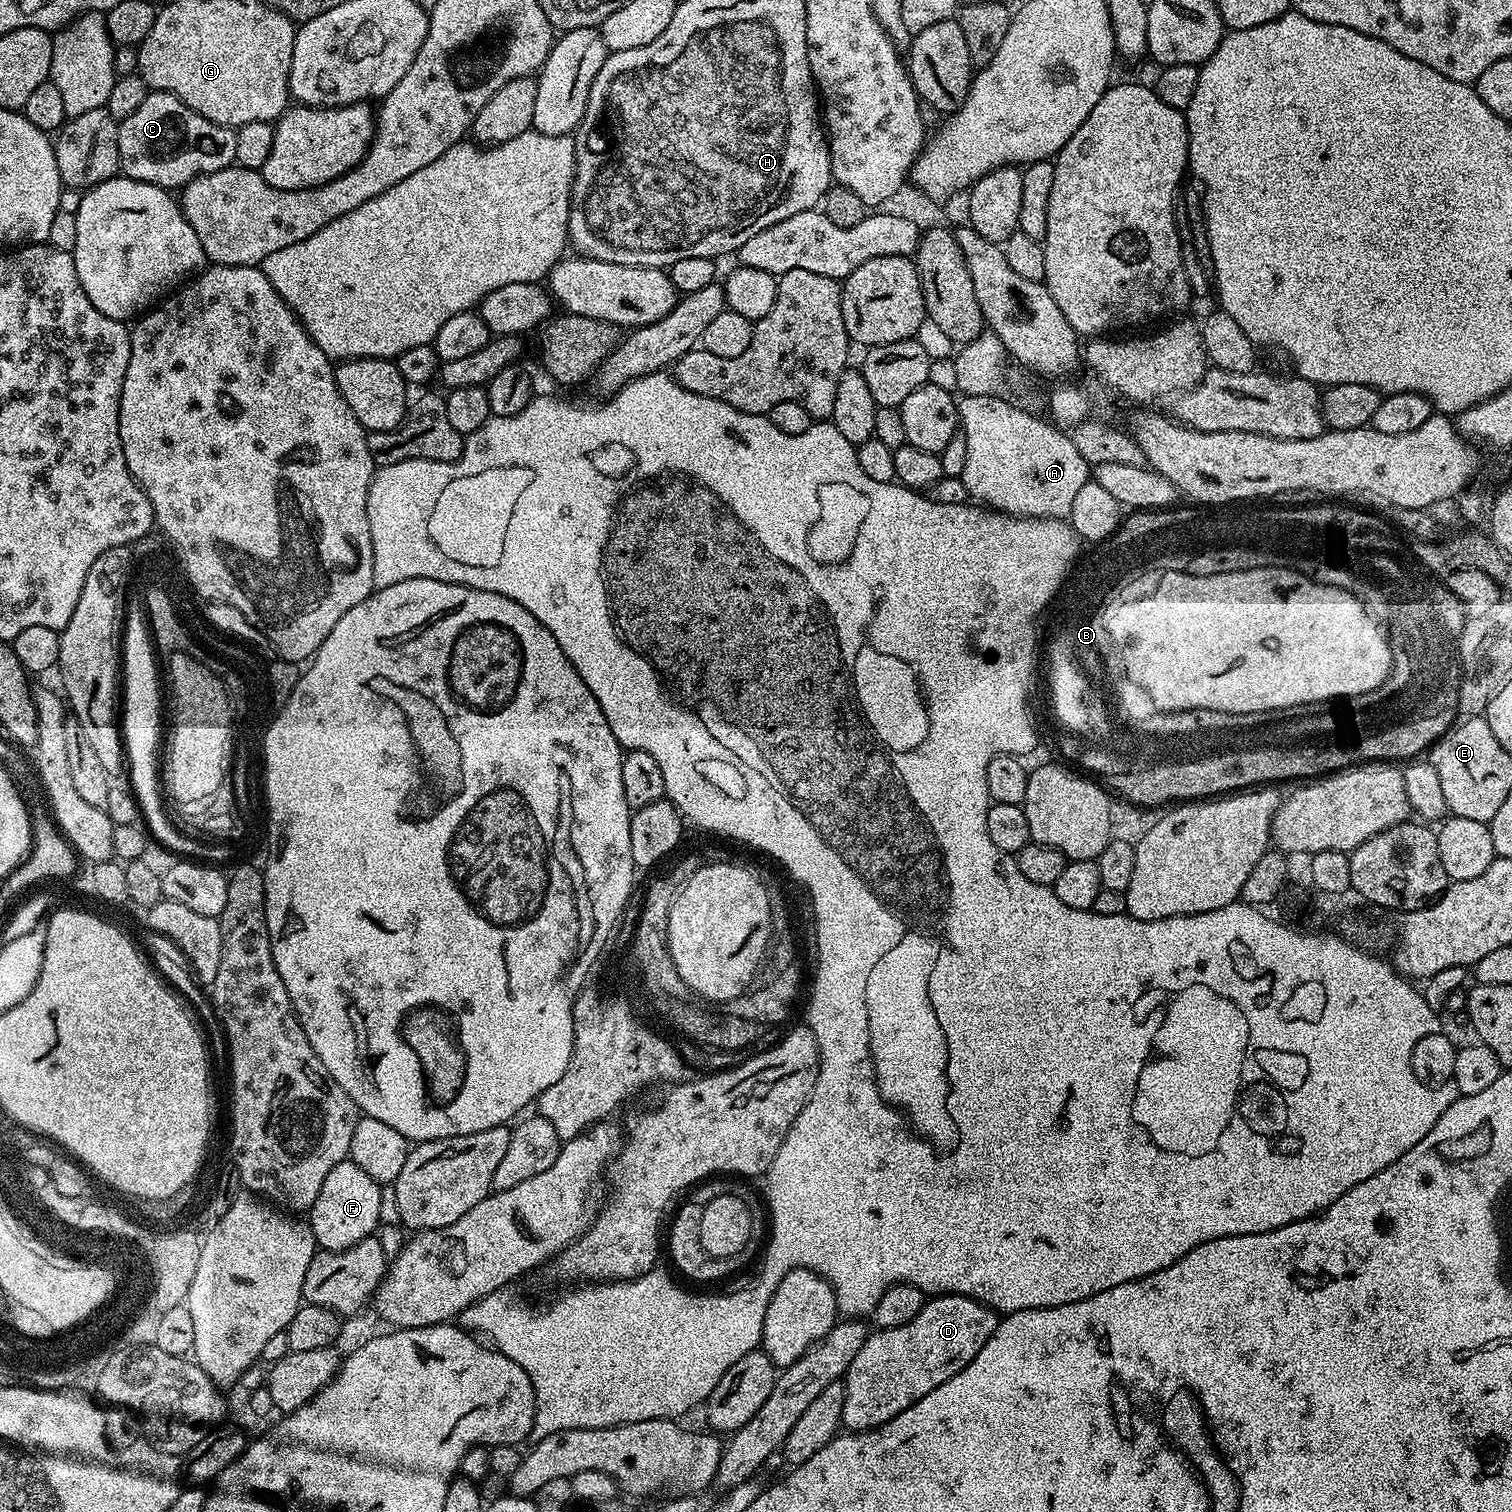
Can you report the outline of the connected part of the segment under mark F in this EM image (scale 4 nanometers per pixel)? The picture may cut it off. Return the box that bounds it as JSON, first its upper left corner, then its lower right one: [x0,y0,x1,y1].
[306,1158,382,1252]

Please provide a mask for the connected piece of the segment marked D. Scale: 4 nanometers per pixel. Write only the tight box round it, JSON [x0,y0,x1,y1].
[841,1294,997,1432]

